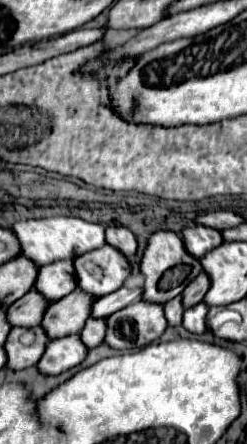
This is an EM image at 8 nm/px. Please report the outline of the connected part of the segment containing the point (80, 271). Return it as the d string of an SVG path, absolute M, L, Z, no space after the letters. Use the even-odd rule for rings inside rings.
M104 245L100 249L88 251L86 255L80 255L78 259L74 259L74 267L76 267L76 277L78 277L78 287L82 291L90 291L96 297L114 293L116 289L122 287L124 279L130 275L128 259L110 245ZM84 263L96 263L104 271L104 277L100 281L94 279L84 269Z

